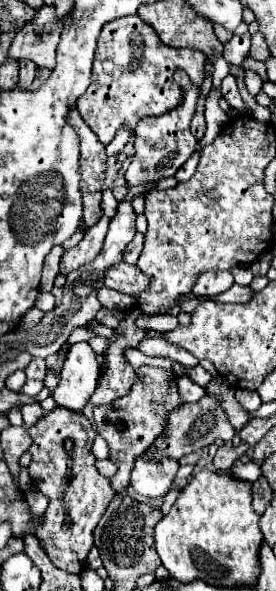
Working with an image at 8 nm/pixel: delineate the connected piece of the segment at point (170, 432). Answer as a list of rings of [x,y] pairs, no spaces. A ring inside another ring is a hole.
[[[203,396],[199,402],[193,404],[181,404],[181,410],[173,410],[173,414],[169,414],[167,426],[163,430],[163,434],[153,442],[153,446],[149,446],[149,450],[145,452],[145,458],[149,462],[159,462],[161,458],[173,458],[179,460],[185,454],[191,454],[195,450],[203,450],[207,448],[211,442],[215,442],[217,438],[221,440],[231,440],[235,436],[235,430],[231,428],[225,412],[221,410],[219,402],[211,396]]]

